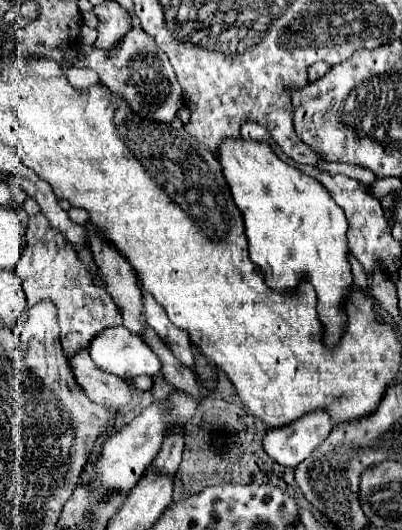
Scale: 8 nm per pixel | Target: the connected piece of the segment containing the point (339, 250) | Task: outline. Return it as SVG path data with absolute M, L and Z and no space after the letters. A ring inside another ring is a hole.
M235 140L225 142L219 150L219 162L223 166L223 176L231 188L233 200L243 214L245 234L249 240L249 256L253 264L257 264L263 272L265 284L279 294L293 294L305 280L317 292L317 314L319 322L325 330L323 344L327 348L335 348L345 332L349 322L347 318L347 304L353 294L353 274L349 264L349 246L347 246L347 218L345 212L333 202L331 194L321 186L317 180L309 178L307 174L299 172L297 168L281 162L267 144L261 142L245 142Z

